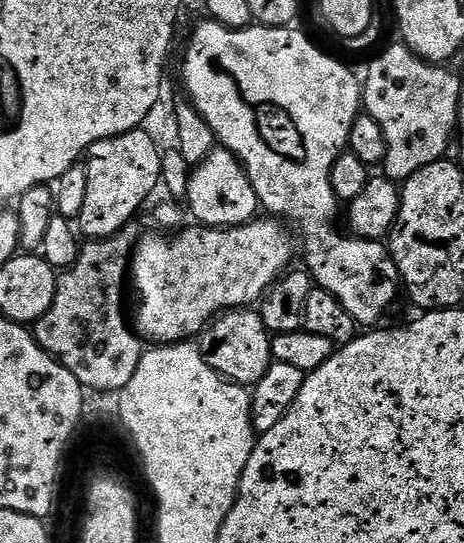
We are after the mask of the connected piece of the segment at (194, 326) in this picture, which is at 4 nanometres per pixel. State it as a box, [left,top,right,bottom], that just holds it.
[131,219,295,345]

